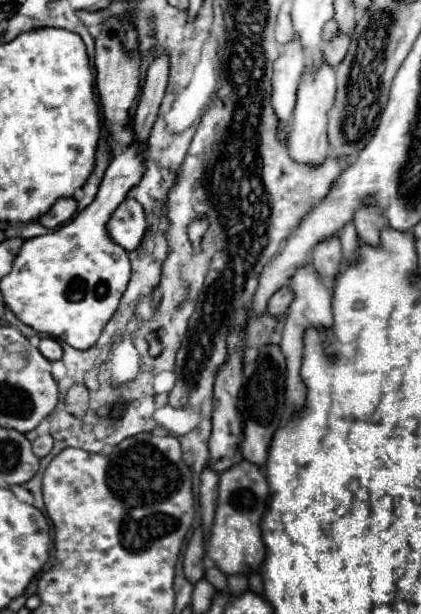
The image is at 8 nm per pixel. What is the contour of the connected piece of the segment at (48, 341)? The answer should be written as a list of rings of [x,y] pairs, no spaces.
[[[44,337],[42,341],[40,341],[40,353],[46,357],[46,359],[50,359],[50,361],[56,361],[56,359],[60,359],[62,357],[62,347],[60,347],[60,343],[56,341],[56,339],[52,339],[52,337]]]

